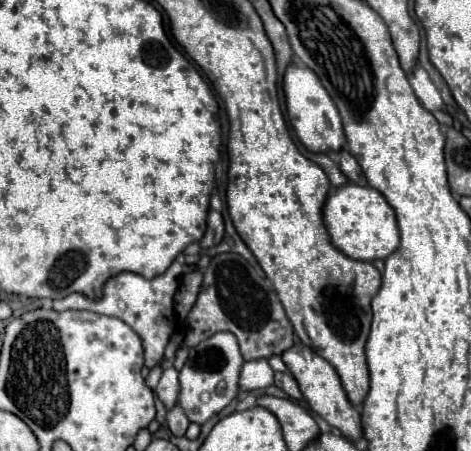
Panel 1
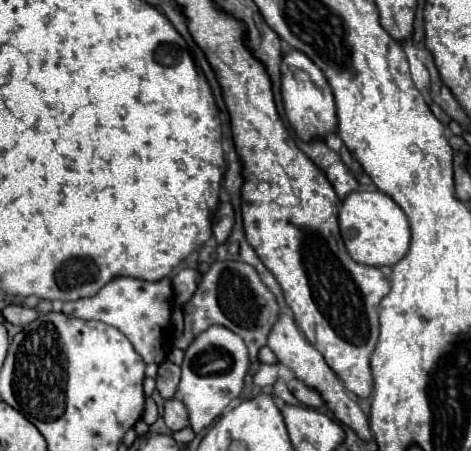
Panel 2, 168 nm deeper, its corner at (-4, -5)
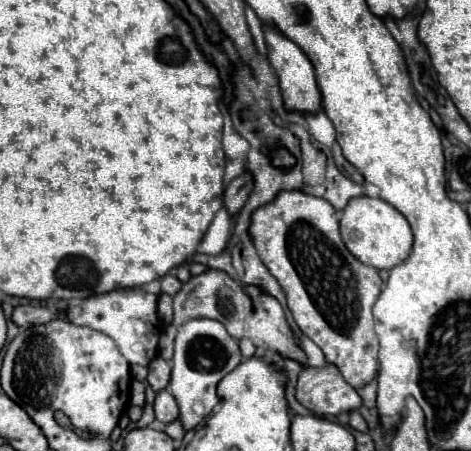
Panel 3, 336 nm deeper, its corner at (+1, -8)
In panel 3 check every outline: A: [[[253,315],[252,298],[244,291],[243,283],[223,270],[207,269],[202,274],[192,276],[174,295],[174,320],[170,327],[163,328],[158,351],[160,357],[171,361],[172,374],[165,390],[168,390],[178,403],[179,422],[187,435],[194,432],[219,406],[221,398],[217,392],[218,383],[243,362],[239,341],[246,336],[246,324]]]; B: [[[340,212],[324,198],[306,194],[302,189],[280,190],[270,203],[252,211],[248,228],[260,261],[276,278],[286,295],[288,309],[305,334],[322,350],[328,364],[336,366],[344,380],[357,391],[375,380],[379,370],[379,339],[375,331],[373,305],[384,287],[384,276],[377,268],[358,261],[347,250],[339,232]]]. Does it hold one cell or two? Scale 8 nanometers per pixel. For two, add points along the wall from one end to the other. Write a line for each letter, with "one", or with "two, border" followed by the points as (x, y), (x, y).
A: two, border (238, 341), (215, 319), (207, 317), (189, 319), (175, 333), (171, 360)
B: one

